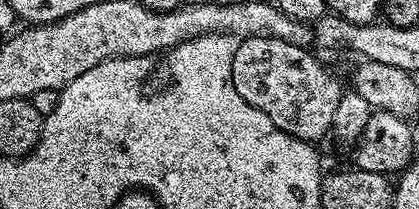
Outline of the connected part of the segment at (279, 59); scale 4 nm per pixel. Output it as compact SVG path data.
M246 37L238 40L235 59L231 59L231 79L235 83L235 91L251 103L251 107L259 107L287 135L297 137L300 141L317 143L321 136L332 130L332 116L339 106L343 85L340 85L311 54L305 45L292 45L283 39L274 37Z

